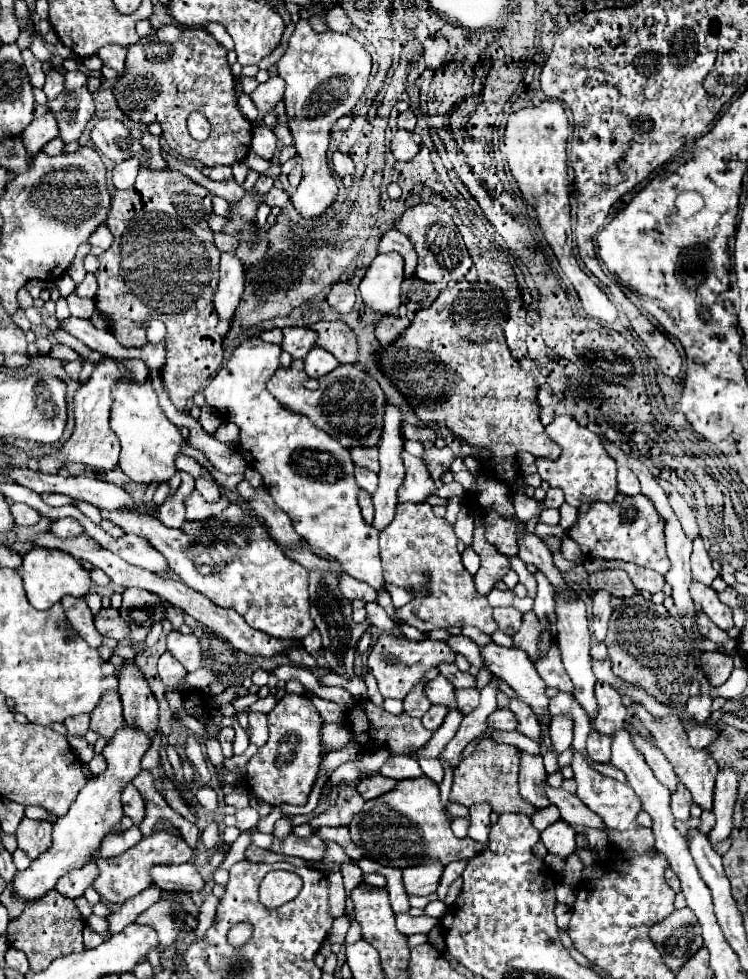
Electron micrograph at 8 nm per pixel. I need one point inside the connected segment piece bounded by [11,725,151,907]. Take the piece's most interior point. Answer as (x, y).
(97, 808)

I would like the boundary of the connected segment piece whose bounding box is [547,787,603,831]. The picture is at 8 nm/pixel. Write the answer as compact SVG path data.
M547 787L547 797L553 805L559 807L561 819L567 821L569 825L603 831L603 821L599 821L599 817L595 817L591 809L583 807L583 801L579 801L579 797L567 793L565 789L551 789L551 787Z

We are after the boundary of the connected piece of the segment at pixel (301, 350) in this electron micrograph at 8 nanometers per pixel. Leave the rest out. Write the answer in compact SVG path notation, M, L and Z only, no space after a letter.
M285 327L281 347L295 359L303 359L317 341L317 333L311 327Z

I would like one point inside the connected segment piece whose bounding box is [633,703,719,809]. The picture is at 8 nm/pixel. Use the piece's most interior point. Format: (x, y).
(696, 770)

